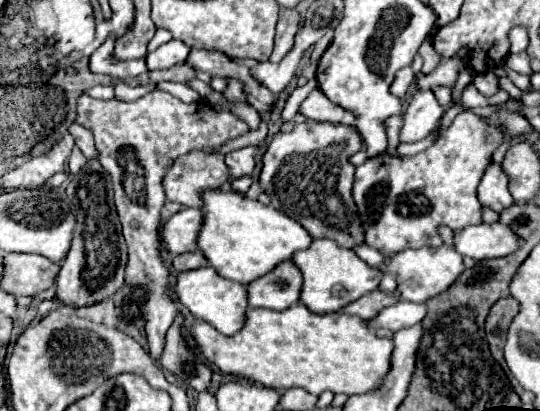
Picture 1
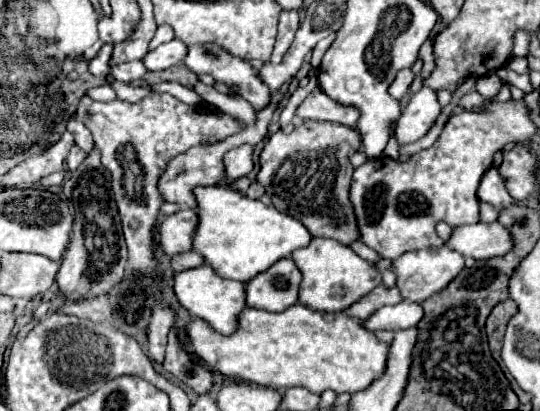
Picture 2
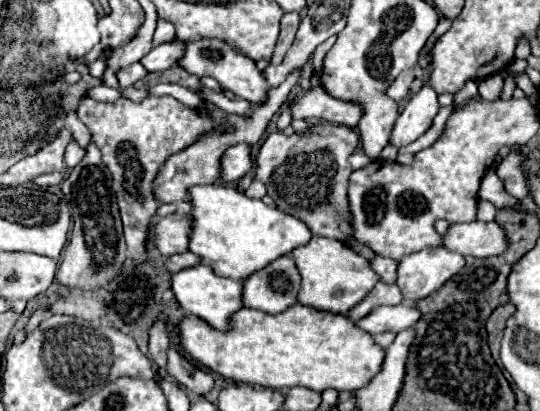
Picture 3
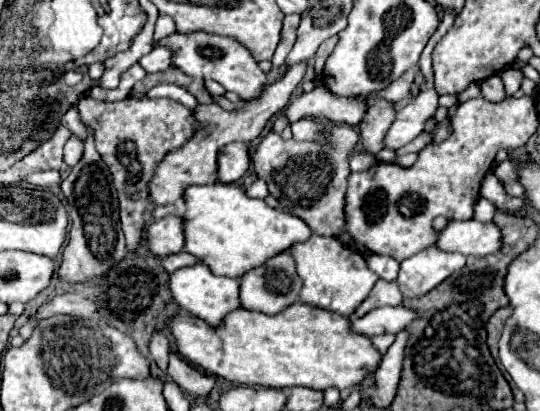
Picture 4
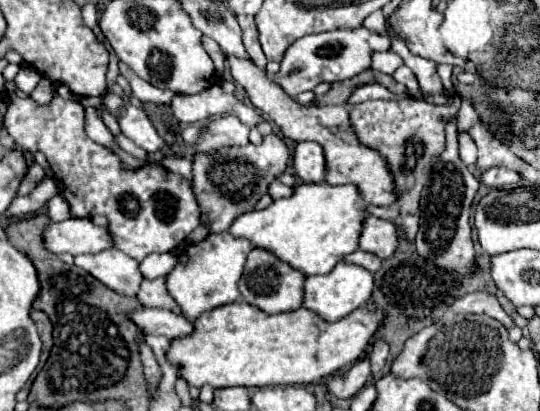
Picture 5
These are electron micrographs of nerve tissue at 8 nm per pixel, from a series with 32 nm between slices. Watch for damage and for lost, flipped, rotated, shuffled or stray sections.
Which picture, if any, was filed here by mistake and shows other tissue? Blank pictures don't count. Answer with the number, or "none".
none

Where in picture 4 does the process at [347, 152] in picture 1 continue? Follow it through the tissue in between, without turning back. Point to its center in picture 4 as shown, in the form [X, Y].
[309, 180]

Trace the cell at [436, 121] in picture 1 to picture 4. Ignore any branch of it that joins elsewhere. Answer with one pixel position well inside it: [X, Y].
[411, 122]

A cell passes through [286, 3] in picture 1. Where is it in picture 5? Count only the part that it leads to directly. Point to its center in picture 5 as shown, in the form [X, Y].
[248, 1]

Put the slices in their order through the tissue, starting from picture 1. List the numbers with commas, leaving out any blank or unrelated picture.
1, 2, 3, 4, 5

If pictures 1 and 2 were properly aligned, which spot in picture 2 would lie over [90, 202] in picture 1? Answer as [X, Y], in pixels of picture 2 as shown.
[90, 202]

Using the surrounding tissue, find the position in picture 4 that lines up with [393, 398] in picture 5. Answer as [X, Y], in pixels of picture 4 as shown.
[146, 398]

